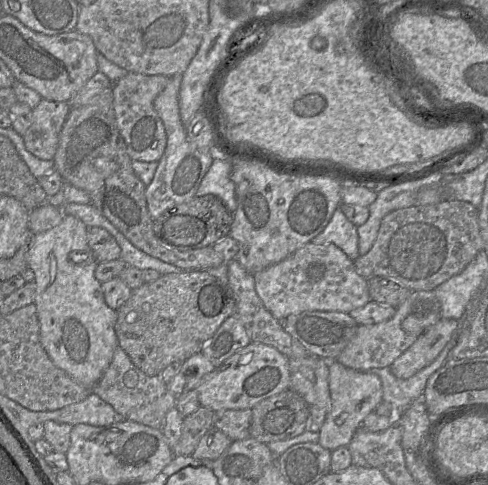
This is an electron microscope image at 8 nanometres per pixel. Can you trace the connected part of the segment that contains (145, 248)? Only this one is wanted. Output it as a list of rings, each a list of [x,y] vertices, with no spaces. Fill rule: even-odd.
[[[112,87],[94,97],[90,104],[71,108],[53,159],[64,182],[86,191],[101,214],[144,253],[183,270],[214,268],[226,263],[212,246],[178,251],[165,247],[156,236],[145,195],[147,186],[135,174],[116,125]]]

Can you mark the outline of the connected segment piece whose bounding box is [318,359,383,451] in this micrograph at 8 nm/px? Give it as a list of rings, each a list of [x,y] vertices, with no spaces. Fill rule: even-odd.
[[[336,359],[329,365],[329,391],[331,407],[319,431],[318,443],[333,451],[349,445],[364,418],[383,401],[382,383],[379,376],[370,371],[358,371],[345,367]]]

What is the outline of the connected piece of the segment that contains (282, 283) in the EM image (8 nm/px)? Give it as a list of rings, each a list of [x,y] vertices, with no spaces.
[[[309,242],[282,261],[256,272],[253,277],[256,293],[279,321],[305,311],[349,313],[371,301],[367,279],[356,272],[353,261],[334,244]]]

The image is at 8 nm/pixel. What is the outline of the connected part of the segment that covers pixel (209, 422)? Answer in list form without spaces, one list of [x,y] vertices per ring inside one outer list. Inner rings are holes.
[[[200,406],[196,411],[184,417],[182,433],[174,455],[191,455],[202,436],[213,427],[215,412]]]

